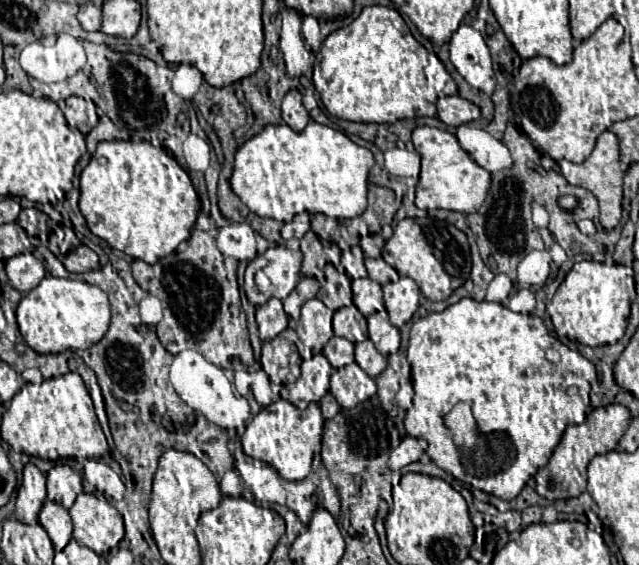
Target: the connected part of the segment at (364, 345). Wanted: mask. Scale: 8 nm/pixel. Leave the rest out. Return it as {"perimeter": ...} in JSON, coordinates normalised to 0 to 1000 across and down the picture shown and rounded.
{"perimeter":[[[568,602],[556,609],[556,641],[584,669],[593,665],[606,648],[606,634],[590,623],[581,602]]]}

